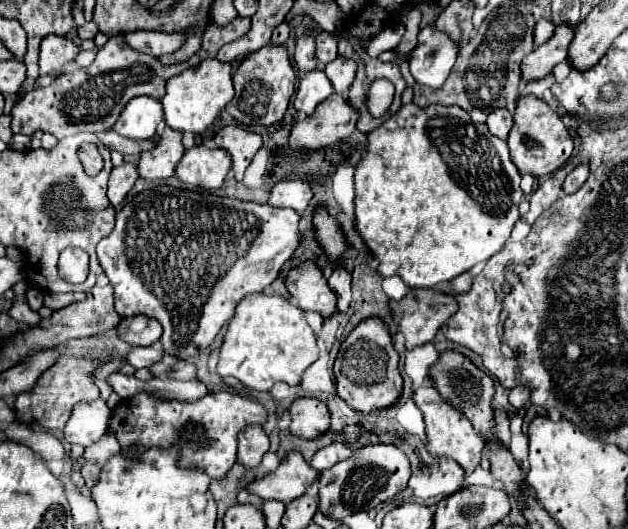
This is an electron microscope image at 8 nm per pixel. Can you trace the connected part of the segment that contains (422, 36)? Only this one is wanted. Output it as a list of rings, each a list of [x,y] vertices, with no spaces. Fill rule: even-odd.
[[[427,25],[419,33],[419,41],[409,55],[409,69],[417,83],[439,89],[449,77],[459,45],[445,33],[437,33]]]

